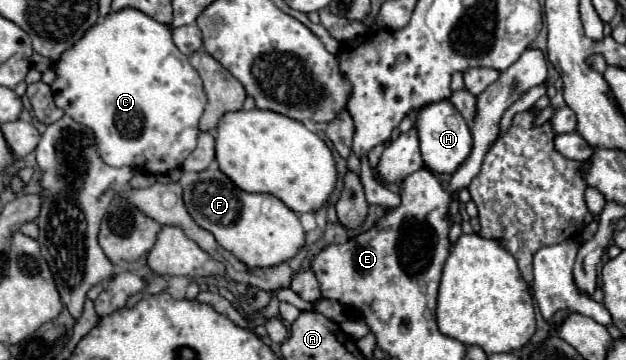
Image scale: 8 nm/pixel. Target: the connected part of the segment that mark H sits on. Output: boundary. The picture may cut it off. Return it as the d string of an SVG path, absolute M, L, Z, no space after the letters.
M448 99L436 101L436 103L430 103L430 105L422 107L418 117L416 117L414 127L416 127L418 139L420 139L422 159L424 159L426 167L434 173L454 173L472 149L470 127L466 125L460 111Z

